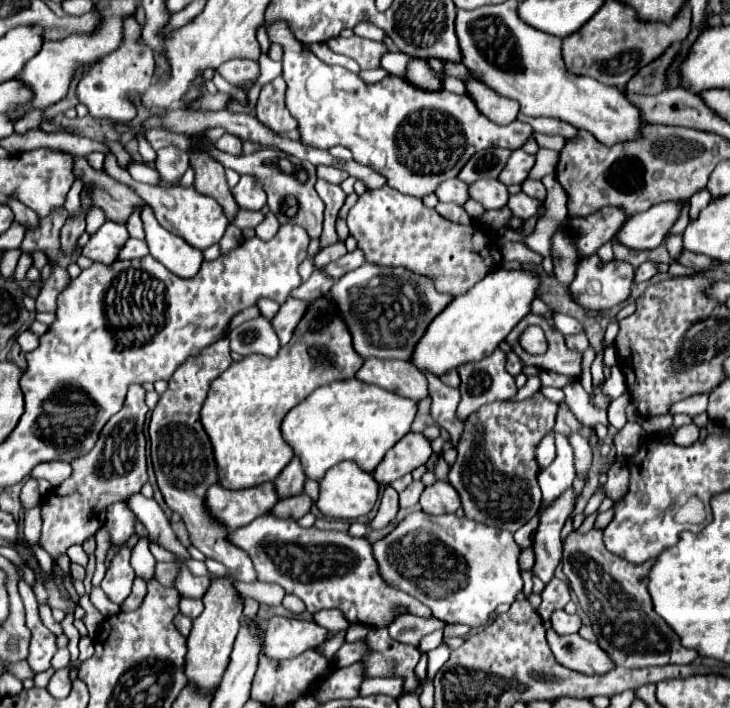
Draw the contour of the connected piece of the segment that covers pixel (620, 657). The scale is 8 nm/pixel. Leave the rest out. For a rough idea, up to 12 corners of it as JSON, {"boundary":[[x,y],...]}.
{"boundary":[[603,529],[563,539],[563,573],[619,667],[687,665],[653,609],[655,559],[607,551]]}

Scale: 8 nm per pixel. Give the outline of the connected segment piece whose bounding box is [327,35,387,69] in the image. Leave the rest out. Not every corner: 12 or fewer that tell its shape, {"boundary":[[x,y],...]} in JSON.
{"boundary":[[333,37],[333,53],[355,59],[361,69],[377,69],[383,43],[363,37]]}

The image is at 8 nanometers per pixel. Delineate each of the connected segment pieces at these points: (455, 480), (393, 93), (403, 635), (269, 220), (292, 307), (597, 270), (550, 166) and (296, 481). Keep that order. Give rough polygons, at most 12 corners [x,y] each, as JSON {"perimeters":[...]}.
{"perimeters":[[[541,391],[465,419],[447,479],[467,519],[515,533],[537,511]],[[287,23],[285,105],[301,143],[343,145],[425,197],[479,149],[519,149],[521,121],[397,75],[365,83]],[[399,615],[389,635],[413,647],[427,633],[443,629],[437,617]],[[267,213],[255,227],[257,237],[267,241],[279,229],[277,217]],[[293,299],[271,319],[281,345],[291,339],[309,301]],[[583,257],[569,285],[589,311],[611,309],[631,293],[633,267]],[[541,147],[531,179],[543,179],[555,171],[557,151]],[[295,457],[273,481],[279,497],[301,495],[305,473]]]}

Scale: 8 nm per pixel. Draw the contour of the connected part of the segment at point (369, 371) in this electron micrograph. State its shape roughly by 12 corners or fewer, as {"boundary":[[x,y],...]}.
{"boundary":[[365,359],[355,379],[421,401],[425,375],[409,361]]}

